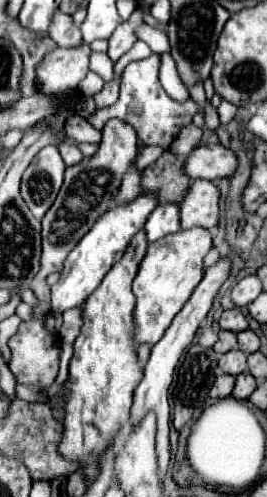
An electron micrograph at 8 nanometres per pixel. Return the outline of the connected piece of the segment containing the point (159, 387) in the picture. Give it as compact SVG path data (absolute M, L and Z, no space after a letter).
M221 259L217 261L213 267L207 269L207 273L203 275L201 283L195 287L191 299L183 305L183 309L175 315L173 323L169 325L169 329L165 331L165 335L153 345L151 349L151 357L145 365L145 373L143 373L143 379L141 383L137 385L135 393L133 393L133 407L131 407L131 425L137 427L139 421L149 413L153 411L157 415L157 465L159 465L159 479L163 481L165 475L167 475L167 465L169 465L169 457L171 457L171 451L169 451L169 399L167 399L167 389L173 381L173 371L175 371L175 365L181 357L181 353L185 351L185 347L193 341L201 321L207 317L211 305L213 305L213 299L219 291L219 287L223 285L223 281L229 277L229 261L227 259Z

